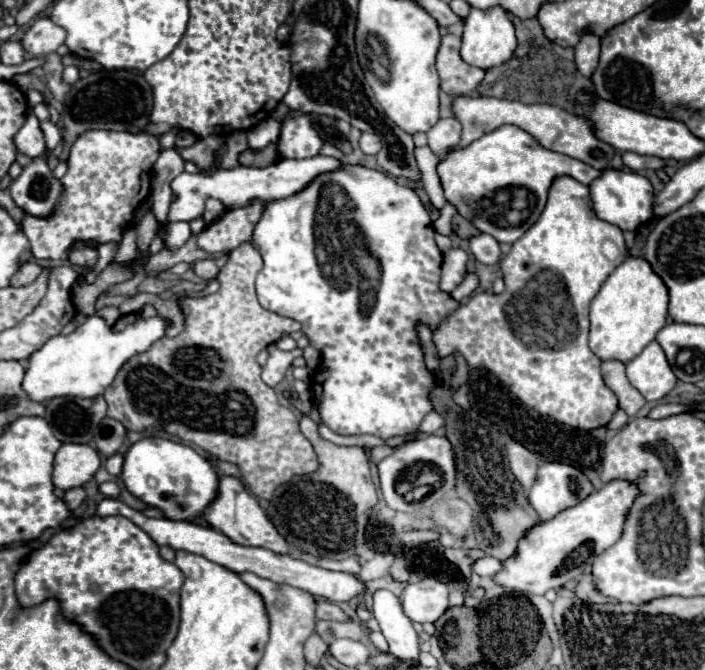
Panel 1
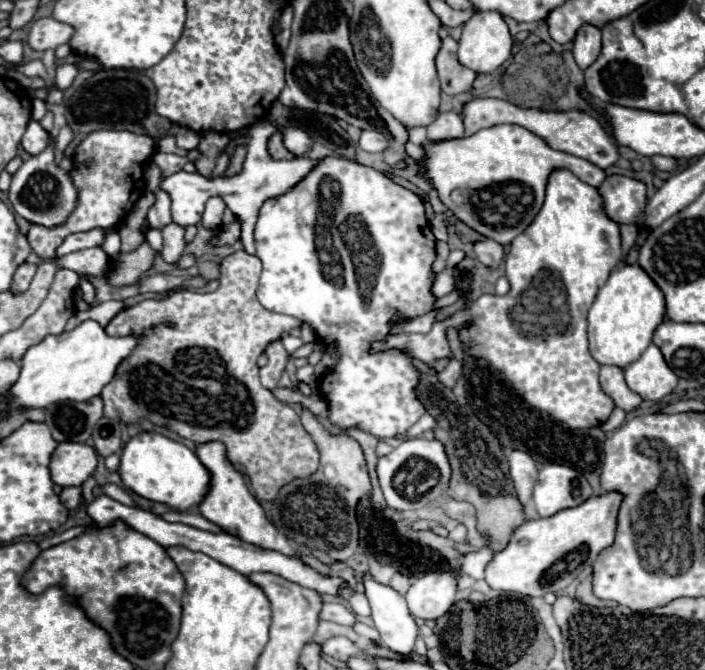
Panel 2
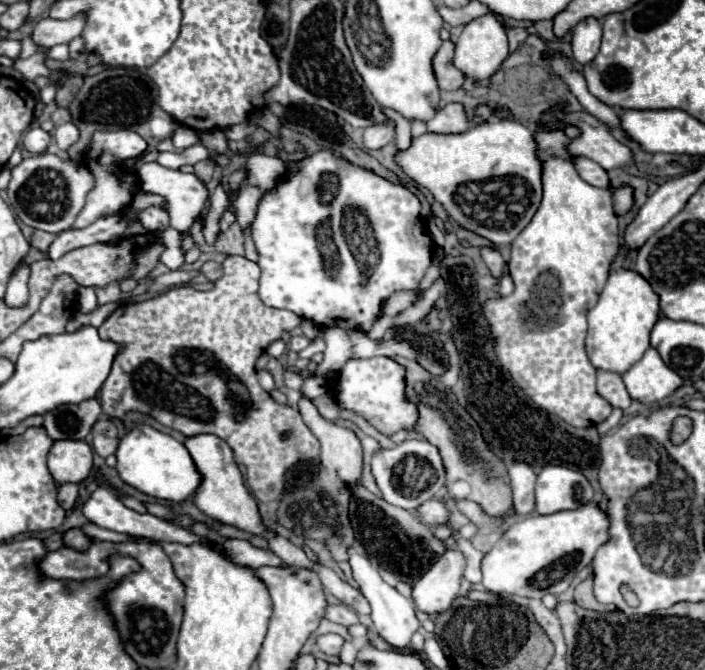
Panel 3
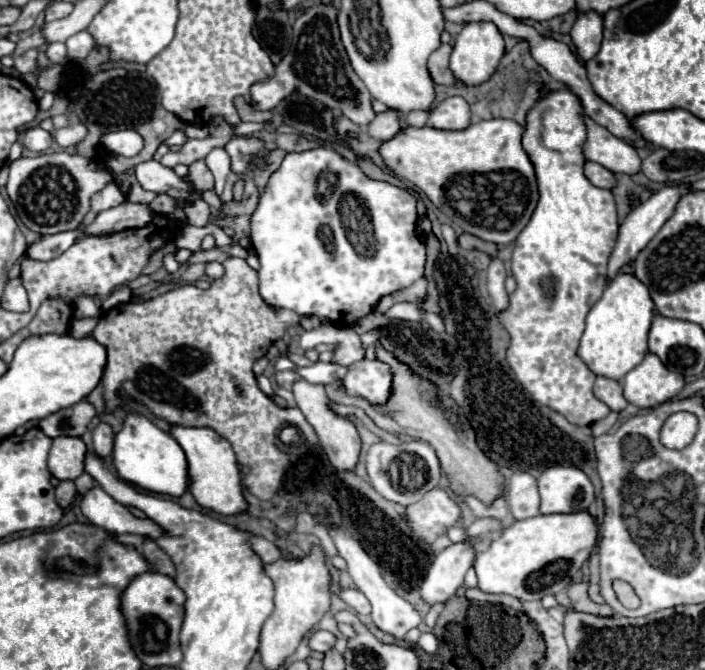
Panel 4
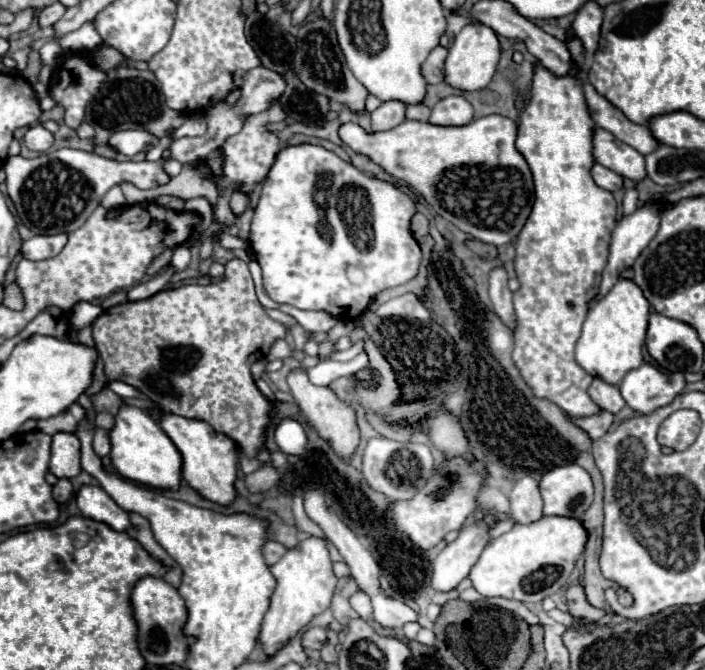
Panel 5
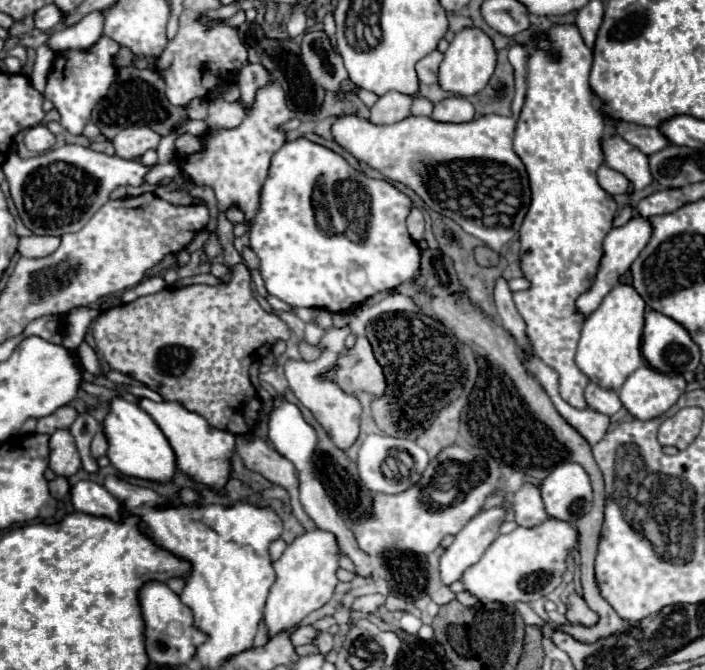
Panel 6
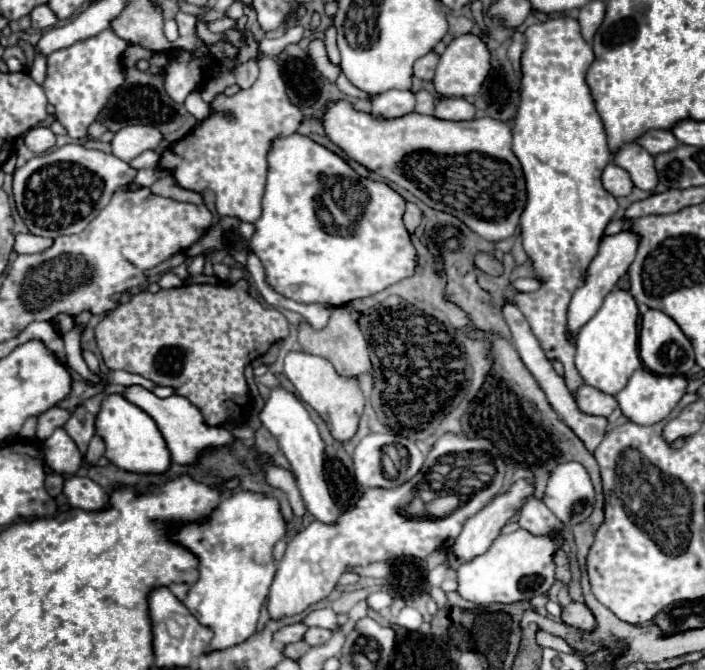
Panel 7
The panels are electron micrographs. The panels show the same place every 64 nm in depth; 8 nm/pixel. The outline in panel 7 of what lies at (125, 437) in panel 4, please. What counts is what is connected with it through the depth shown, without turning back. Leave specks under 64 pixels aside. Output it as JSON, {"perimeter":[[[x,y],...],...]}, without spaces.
{"perimeter":[[[112,394],[104,398],[102,410],[96,418],[96,434],[102,436],[106,444],[106,458],[116,464],[118,468],[126,472],[136,472],[136,474],[164,474],[170,464],[170,450],[156,426],[156,422],[138,406],[128,402],[120,394]]]}

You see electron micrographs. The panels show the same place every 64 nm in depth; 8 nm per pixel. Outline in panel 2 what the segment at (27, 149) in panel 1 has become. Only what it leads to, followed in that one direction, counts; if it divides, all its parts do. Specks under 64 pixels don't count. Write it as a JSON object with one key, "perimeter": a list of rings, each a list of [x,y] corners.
{"perimeter":[[[30,120],[28,126],[26,126],[26,132],[20,140],[22,148],[28,152],[28,154],[40,154],[46,146],[48,146],[48,132],[40,126],[40,122],[36,120]]]}

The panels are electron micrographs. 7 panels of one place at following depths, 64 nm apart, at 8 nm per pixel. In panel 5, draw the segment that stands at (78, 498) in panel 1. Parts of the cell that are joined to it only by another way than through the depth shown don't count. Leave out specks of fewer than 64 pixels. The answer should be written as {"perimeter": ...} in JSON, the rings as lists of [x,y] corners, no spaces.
{"perimeter":[[[66,478],[58,480],[58,484],[54,486],[54,500],[56,500],[58,504],[64,504],[64,502],[68,502],[68,500],[70,500],[70,496],[72,496],[72,494],[74,494],[72,482],[70,482],[70,480],[66,480]]]}

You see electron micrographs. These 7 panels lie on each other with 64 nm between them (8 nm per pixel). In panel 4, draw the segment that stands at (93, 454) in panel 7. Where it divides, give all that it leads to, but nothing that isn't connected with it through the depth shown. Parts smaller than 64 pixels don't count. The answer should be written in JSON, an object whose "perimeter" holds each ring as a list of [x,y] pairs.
{"perimeter":[[[100,422],[92,432],[92,448],[100,458],[106,458],[114,450],[114,430],[110,424]]]}

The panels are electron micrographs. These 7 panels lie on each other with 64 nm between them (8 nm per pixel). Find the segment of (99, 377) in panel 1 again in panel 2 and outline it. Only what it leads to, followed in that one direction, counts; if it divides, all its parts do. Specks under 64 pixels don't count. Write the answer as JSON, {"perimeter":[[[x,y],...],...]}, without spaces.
{"perimeter":[[[86,320],[72,332],[58,336],[46,336],[42,344],[36,344],[22,356],[22,372],[14,388],[10,388],[14,400],[12,406],[46,408],[48,404],[62,400],[90,400],[102,392],[102,388],[114,378],[118,364],[132,354],[140,338],[108,336],[96,320]]]}

